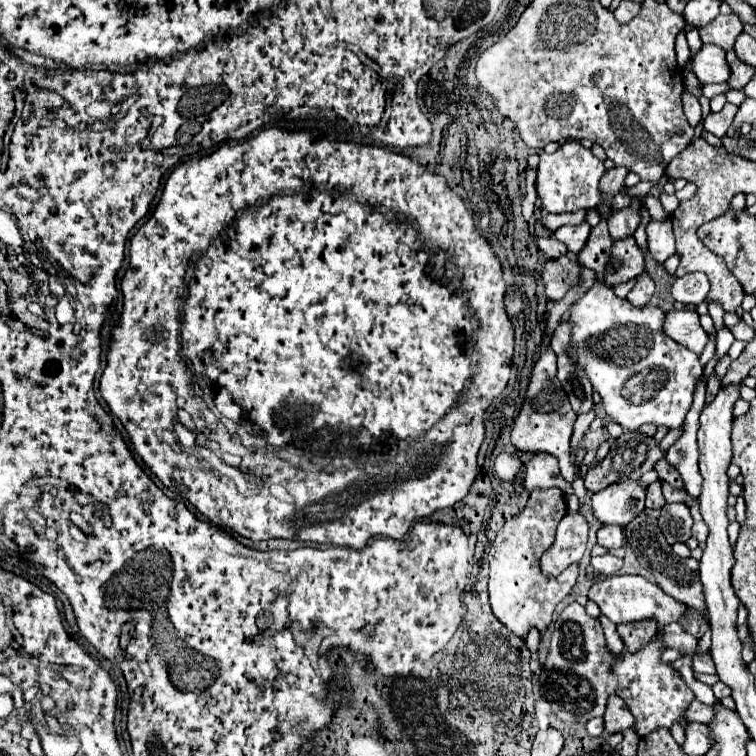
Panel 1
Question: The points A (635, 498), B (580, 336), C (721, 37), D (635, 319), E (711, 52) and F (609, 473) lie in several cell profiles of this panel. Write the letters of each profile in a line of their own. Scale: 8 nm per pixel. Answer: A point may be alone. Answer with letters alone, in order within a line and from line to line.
A
B D
C
E
F

